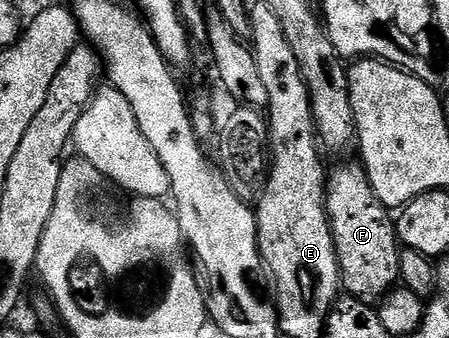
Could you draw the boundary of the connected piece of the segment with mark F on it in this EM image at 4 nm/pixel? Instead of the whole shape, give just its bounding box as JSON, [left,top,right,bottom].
[324,163,402,302]

